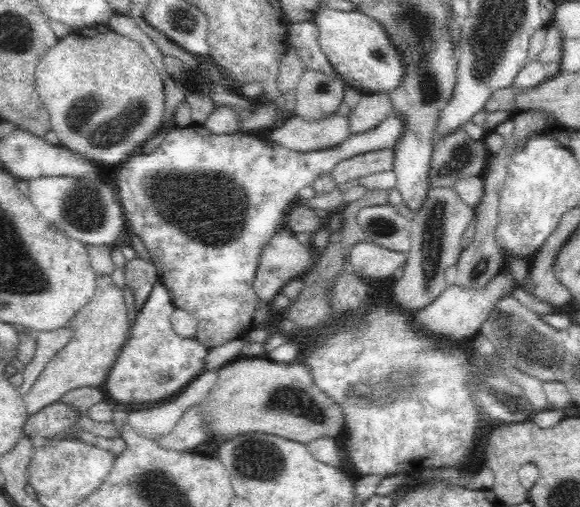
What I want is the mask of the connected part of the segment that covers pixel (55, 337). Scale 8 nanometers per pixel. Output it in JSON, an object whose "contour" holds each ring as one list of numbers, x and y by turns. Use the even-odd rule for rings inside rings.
{"contour":[[57,328,56,330,36,332,35,355,22,368,22,384,16,390,23,395,33,385,37,376,44,370,44,365,58,352,71,338,71,328]]}

